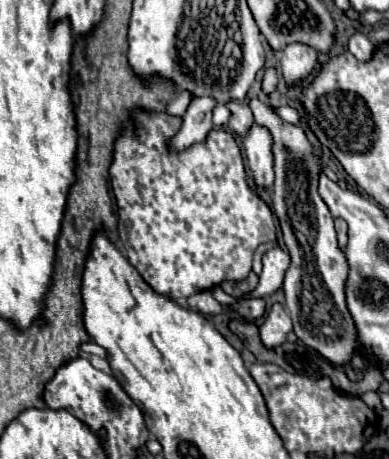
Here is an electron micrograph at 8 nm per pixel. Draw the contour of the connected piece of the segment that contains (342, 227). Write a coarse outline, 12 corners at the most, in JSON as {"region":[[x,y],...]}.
{"region":[[336,218],[338,244],[344,250],[348,244],[348,224]]}

